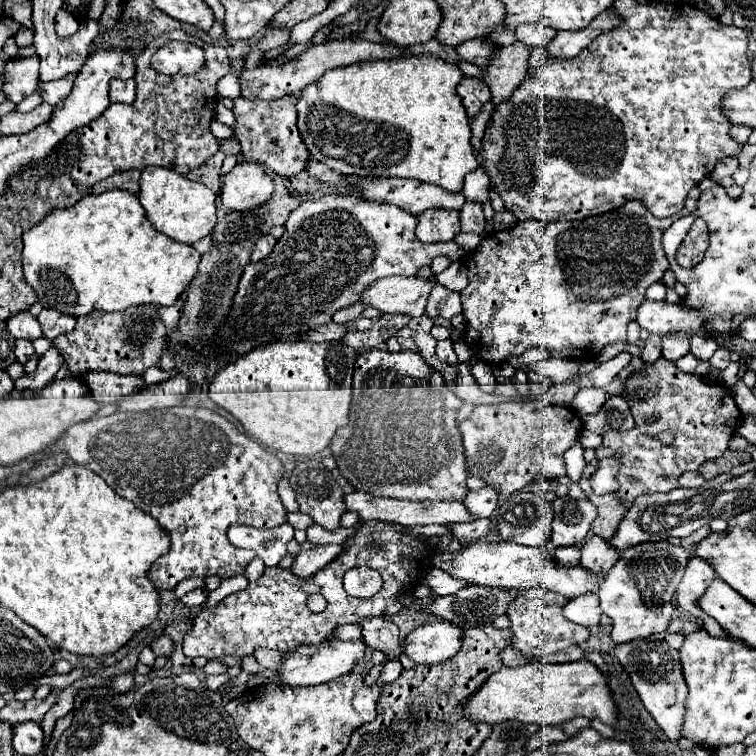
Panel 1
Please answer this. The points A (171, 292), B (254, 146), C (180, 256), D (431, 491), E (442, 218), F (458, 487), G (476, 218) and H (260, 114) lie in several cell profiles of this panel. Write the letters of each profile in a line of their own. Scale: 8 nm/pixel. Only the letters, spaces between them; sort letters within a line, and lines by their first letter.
A C
B H
D F
E
G

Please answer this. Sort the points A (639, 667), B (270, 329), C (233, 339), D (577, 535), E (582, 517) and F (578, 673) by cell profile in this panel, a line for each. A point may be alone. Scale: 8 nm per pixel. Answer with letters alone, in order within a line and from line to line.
A
B C
D E
F

